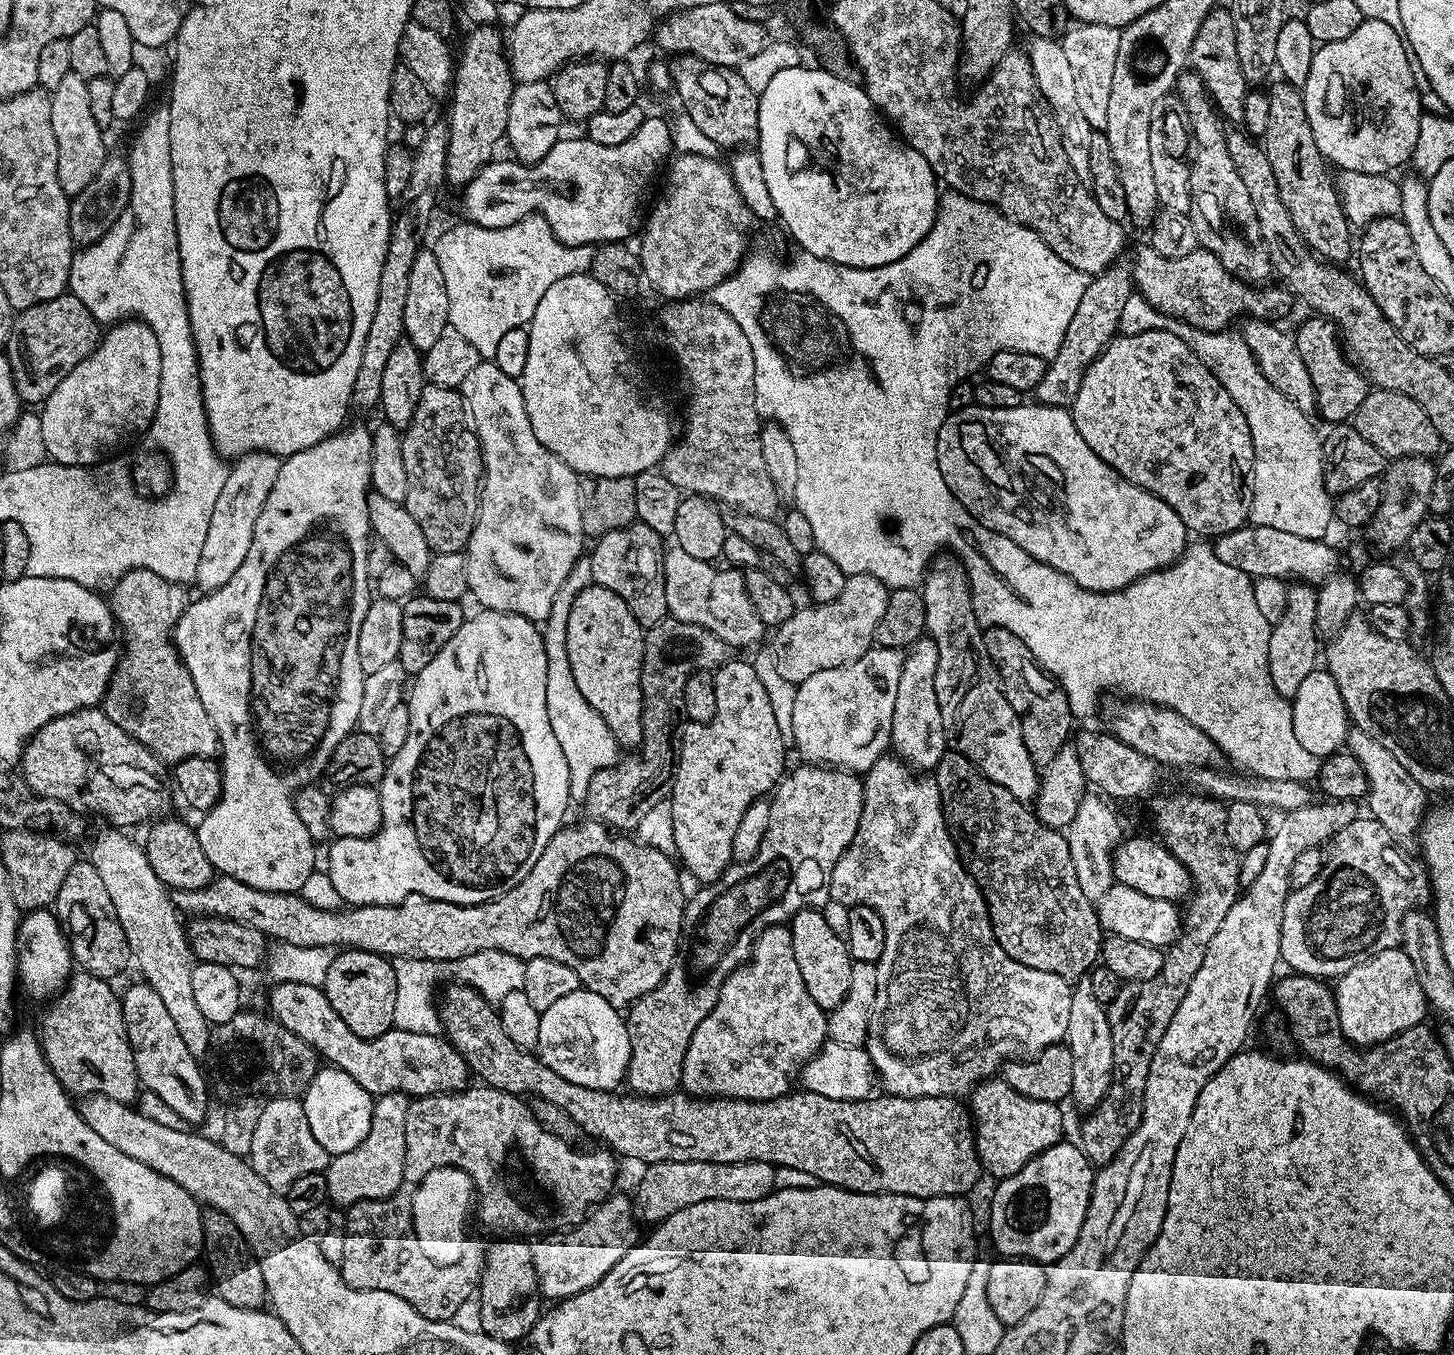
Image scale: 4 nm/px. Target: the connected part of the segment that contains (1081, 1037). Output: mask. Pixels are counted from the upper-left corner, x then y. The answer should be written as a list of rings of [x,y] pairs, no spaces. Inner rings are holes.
[[[1087,978],[1075,981],[1070,998],[1070,1026],[1066,1043],[1070,1054],[1074,1057],[1074,1082],[1072,1083],[1071,1103],[1076,1103],[1083,1110],[1091,1110],[1100,1105],[1100,1100],[1106,1098],[1112,1081],[1114,1070],[1114,1042],[1110,1034],[1110,1022],[1108,1021],[1108,1010],[1105,1004],[1094,998],[1094,989],[1091,988]]]

